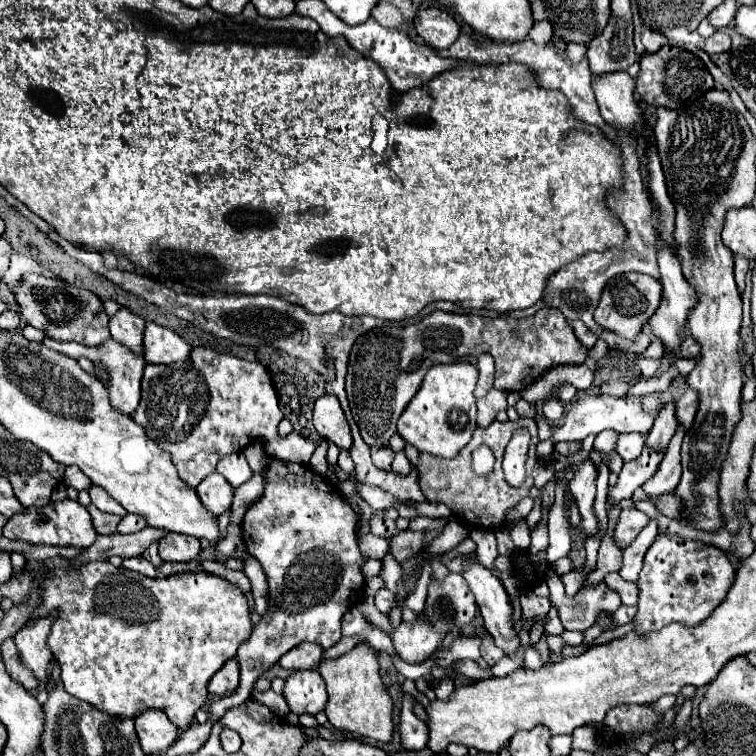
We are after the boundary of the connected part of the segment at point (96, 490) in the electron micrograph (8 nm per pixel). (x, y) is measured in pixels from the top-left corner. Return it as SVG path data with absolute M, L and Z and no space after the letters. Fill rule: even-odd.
M92 485L90 497L92 497L92 505L96 505L100 511L114 513L114 515L120 515L120 517L126 515L126 509L122 509L122 505L118 505L118 501L114 501L114 497L110 497L102 487Z

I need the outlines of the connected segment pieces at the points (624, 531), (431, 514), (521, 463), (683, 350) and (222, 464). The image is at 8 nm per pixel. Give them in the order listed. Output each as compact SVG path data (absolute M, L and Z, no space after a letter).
M636 507L622 509L620 521L618 521L616 531L614 531L614 543L630 545L638 537L638 533L648 525L648 521L650 521L650 517L642 511L638 511Z
M424 502L414 505L414 508L420 513L420 516L426 516L429 518L449 518L453 514L450 509L439 502Z
M516 429L512 435L506 453L504 453L504 475L508 485L522 485L526 479L526 457L528 457L530 433L526 429Z
M688 333L686 339L684 339L684 343L682 343L680 349L678 349L678 355L680 355L680 357L694 357L694 355L698 355L698 353L700 353L698 343L696 343L694 337Z
M242 451L222 457L218 461L218 473L224 475L232 487L240 487L252 477L252 469L246 465L246 457L242 457Z

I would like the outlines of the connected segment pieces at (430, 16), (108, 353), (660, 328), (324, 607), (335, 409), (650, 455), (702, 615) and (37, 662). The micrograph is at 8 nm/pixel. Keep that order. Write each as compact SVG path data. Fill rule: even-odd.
M424 9L414 21L418 35L432 47L432 49L446 49L450 47L460 35L460 23L442 9Z
M46 337L44 345L50 347L50 349L56 349L60 353L66 353L66 355L70 355L74 359L88 357L92 363L98 363L98 365L106 367L106 371L110 375L108 391L110 391L112 405L118 411L126 413L126 415L134 415L134 409L138 407L138 401L140 401L140 379L142 379L142 373L144 373L144 367L146 367L146 359L142 355L136 355L134 351L124 347L122 343L116 343L114 339L108 339L106 343L102 343L98 347L84 347L84 345L78 345L78 343L60 343L60 341L54 341L54 339Z
M662 243L660 251L658 251L658 265L660 265L660 275L662 275L660 283L664 287L664 293L662 293L662 303L660 303L658 311L650 319L650 329L664 343L666 349L676 349L682 343L680 331L686 327L686 313L690 313L690 309L694 309L694 301L698 299L698 295L688 285L688 281L682 277L682 269L680 269L678 257L664 243Z
M270 457L270 465L266 465L264 477L264 493L254 503L250 503L244 521L242 521L242 539L248 549L248 553L262 565L266 579L268 579L268 611L262 615L260 623L254 625L248 641L244 641L238 647L238 663L240 663L240 685L238 689L228 695L216 699L208 713L216 715L216 719L222 717L228 709L242 705L246 699L250 699L250 691L254 685L254 673L262 675L272 665L278 663L278 659L288 653L292 647L296 647L302 641L318 643L322 649L330 649L334 643L340 641L340 619L342 615L354 607L362 597L364 577L362 577L362 565L366 563L366 557L362 557L358 549L358 515L346 501L346 497L336 489L330 487L330 481L326 477L312 471L308 465L300 463L286 463L282 459Z
M326 393L316 399L312 421L314 421L316 431L324 439L336 443L340 449L350 449L350 445L352 445L350 427L348 427L348 421L344 417L344 411L342 411L336 395Z
M644 447L638 459L626 461L620 471L616 487L608 491L609 501L613 505L619 505L622 499L628 499L634 493L634 489L642 487L656 473L660 461L662 461L662 453L656 453L650 447Z
M658 535L644 557L638 585L638 613L634 629L640 635L660 631L670 623L694 627L710 617L712 609L720 605L734 581L734 565L718 549L704 547L696 541L684 541L676 535Z
M42 617L36 619L28 625L24 625L16 635L14 635L14 643L18 647L18 655L24 667L28 667L36 679L46 679L48 677L48 669L52 665L52 653L46 647L46 637L50 633L50 621L54 621L52 617Z

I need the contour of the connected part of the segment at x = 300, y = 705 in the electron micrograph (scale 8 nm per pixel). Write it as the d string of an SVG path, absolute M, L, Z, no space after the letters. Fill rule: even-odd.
M316 669L294 671L286 679L284 699L290 711L294 711L296 715L302 715L302 713L316 715L324 711L328 695L326 695L326 685L322 675Z

